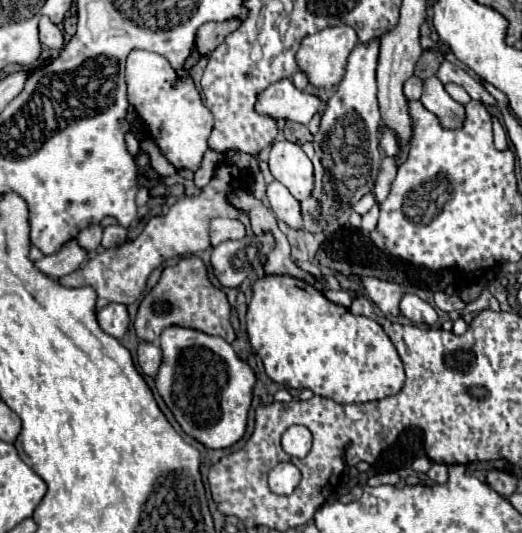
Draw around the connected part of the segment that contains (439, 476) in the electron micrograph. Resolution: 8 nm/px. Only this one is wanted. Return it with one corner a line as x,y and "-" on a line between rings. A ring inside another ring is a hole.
433,464
427,472
427,476
435,482
435,484
445,484
447,482
447,466
445,464

